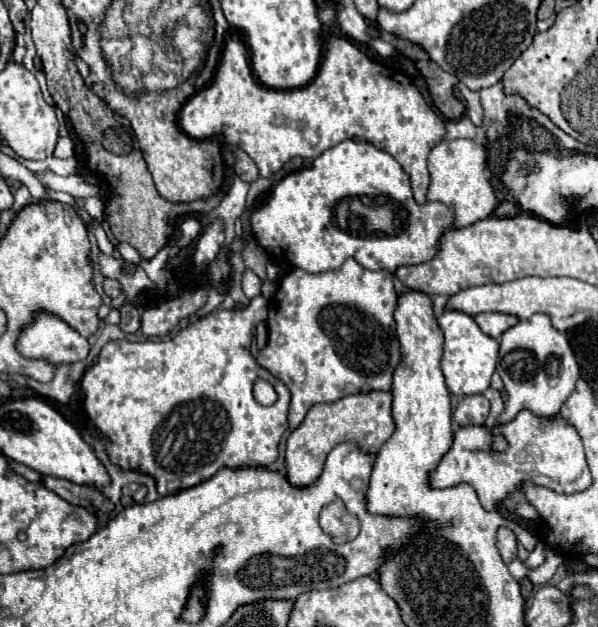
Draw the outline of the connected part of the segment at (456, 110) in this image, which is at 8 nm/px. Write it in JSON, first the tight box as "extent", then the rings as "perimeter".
{"extent":[415,63,465,119],"perimeter":[[[415,63],[417,69],[423,73],[427,85],[429,85],[429,93],[437,105],[437,109],[447,117],[447,119],[459,119],[465,111],[463,103],[459,103],[453,97],[453,87],[459,83],[455,75],[439,69],[435,63]]]}

